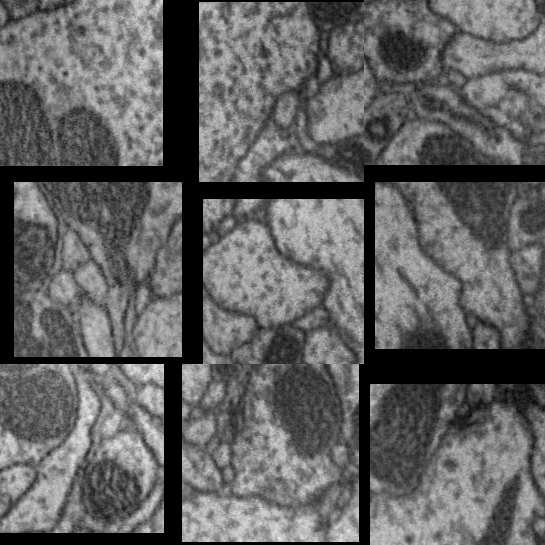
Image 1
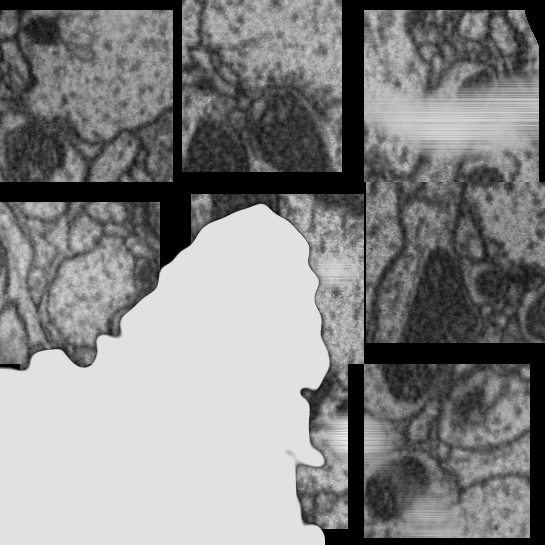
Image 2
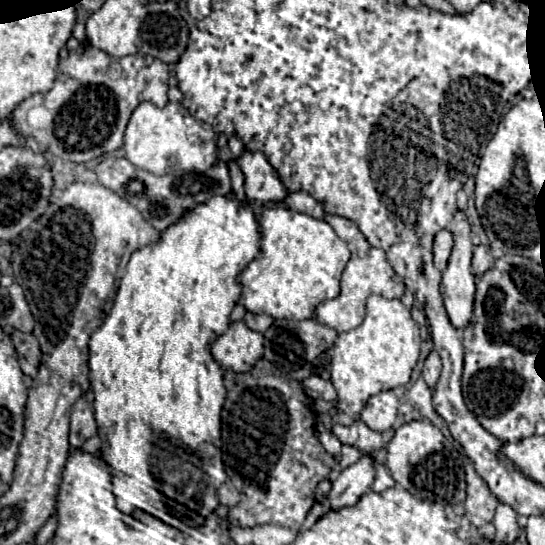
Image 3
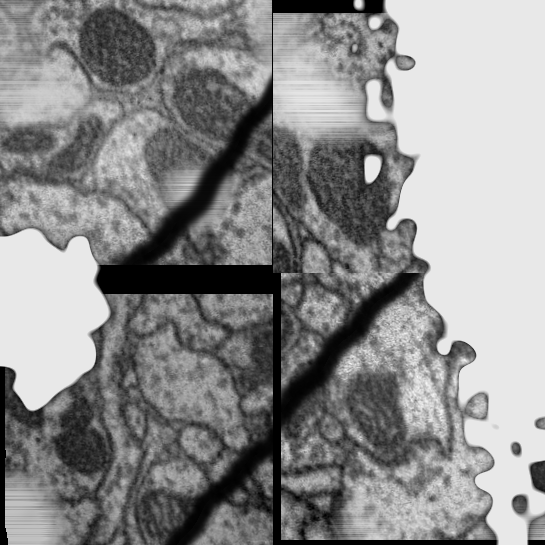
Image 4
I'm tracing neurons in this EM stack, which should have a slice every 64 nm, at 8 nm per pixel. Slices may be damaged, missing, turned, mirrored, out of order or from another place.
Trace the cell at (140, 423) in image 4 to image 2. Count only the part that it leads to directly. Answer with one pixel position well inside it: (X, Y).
(37, 282)

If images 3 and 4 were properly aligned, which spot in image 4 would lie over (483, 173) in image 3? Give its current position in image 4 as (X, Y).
(278, 221)

